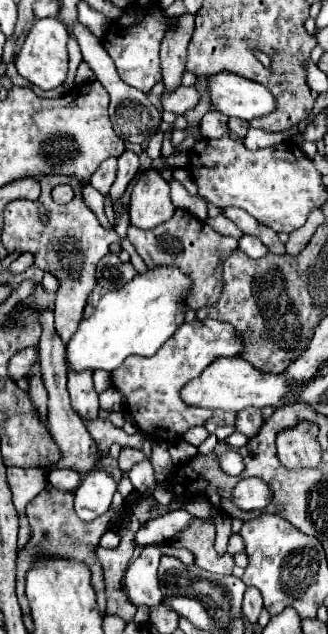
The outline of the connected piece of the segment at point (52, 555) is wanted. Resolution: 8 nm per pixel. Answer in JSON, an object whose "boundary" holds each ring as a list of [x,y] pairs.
{"boundary":[[[44,489],[26,505],[26,519],[30,523],[32,535],[30,541],[18,551],[18,579],[16,579],[16,595],[18,603],[22,607],[24,615],[30,615],[30,609],[26,607],[26,593],[24,593],[24,581],[26,573],[44,559],[72,559],[84,563],[91,571],[91,584],[96,592],[98,611],[105,615],[106,611],[106,594],[103,571],[100,563],[95,556],[94,547],[98,545],[100,537],[106,533],[106,529],[112,527],[110,515],[104,513],[94,521],[80,521],[74,513],[74,495],[72,493],[62,493],[58,489]]]}

